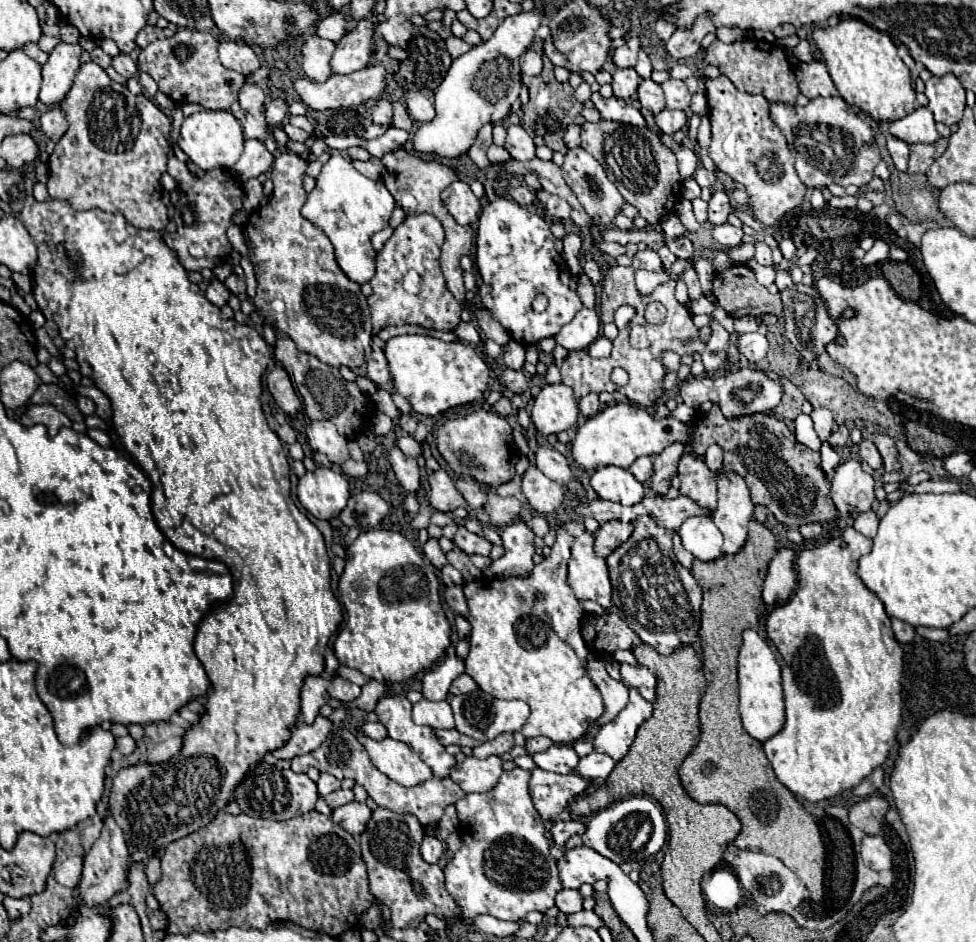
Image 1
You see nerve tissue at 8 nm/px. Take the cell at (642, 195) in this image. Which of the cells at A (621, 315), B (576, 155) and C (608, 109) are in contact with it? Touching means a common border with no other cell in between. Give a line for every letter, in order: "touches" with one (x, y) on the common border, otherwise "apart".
A: apart
B: touches (605, 172)
C: touches (623, 123)

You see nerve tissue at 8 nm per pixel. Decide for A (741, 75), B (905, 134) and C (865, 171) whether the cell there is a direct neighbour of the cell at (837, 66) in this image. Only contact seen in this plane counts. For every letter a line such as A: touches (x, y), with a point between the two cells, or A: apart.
A: apart
B: touches (903, 116)
C: touches (868, 115)

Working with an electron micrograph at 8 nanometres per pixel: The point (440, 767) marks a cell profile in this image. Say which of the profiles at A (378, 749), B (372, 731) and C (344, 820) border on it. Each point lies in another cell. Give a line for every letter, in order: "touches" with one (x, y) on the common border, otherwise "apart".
A: touches (414, 751)
B: touches (384, 727)
C: apart

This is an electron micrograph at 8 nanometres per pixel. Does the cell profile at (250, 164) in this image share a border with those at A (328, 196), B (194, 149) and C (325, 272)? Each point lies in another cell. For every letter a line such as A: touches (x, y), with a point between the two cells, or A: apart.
A: apart
B: touches (240, 155)
C: touches (272, 163)

